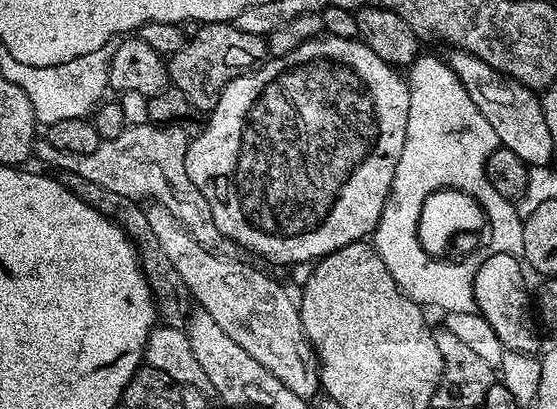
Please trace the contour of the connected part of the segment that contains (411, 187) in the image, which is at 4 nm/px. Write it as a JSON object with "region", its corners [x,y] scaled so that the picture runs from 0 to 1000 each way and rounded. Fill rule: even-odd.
{"region":[[[752,132],[736,154],[732,203],[736,237],[732,240],[732,318],[725,337],[725,367],[718,377],[718,396],[711,396],[711,425],[700,457],[700,479],[693,487],[682,543],[671,555],[668,594],[671,609],[682,621],[682,631],[689,631],[689,650],[697,650],[697,670],[704,670],[704,680],[734,733],[745,733],[767,756],[788,753],[788,765],[794,768],[803,763],[840,768],[855,753],[851,699],[862,650],[887,621],[935,628],[941,611],[939,531],[930,526],[928,506],[898,474],[890,474],[890,465],[883,465],[883,445],[876,445],[873,389],[898,357],[890,337],[890,318],[883,318],[883,308],[876,308],[876,289],[869,289],[862,269],[855,269],[855,249],[840,240],[840,220],[833,220],[826,191],[810,171],[806,154],[795,139],[792,147],[786,137]],[[776,474],[826,474],[826,479],[844,484],[858,504],[867,526],[869,553],[869,594],[864,606],[822,631],[829,636],[801,638],[804,633],[799,623],[770,621],[754,594],[747,592],[747,572],[750,572],[747,528],[750,528],[754,504],[765,499],[768,479]],[[715,572],[729,577],[725,611],[745,616],[743,631],[725,631],[715,621],[722,616],[722,601],[715,601]]]}

